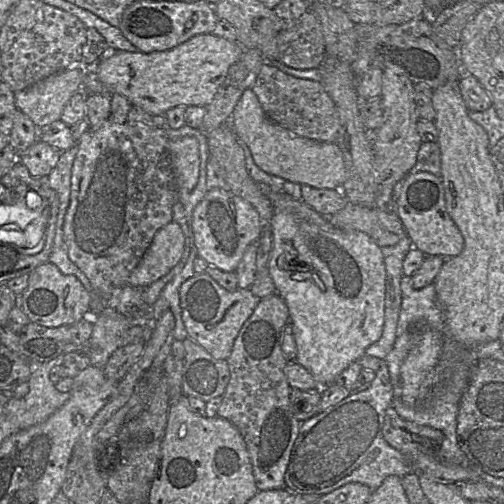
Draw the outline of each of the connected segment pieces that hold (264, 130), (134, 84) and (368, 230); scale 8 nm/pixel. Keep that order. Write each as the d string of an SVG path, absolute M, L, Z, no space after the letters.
M246 89L227 121L236 137L250 149L255 164L267 174L319 189L342 189L346 181L343 152L336 143L298 136L271 121L252 89Z
M199 34L164 51L110 51L94 67L98 79L110 93L125 96L132 105L151 115L164 115L176 106L211 104L229 68L243 52L244 48L237 41L214 34Z
M349 202L329 219L335 227L365 233L381 248L394 246L407 235L397 213L388 213Z

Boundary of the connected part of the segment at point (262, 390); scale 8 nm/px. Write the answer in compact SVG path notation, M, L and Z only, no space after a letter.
M274 293L259 302L253 314L242 326L235 339L231 355L227 359L230 380L217 412L218 417L231 422L241 433L247 446L255 484L259 491L285 489L284 476L301 424L294 417L290 405L292 388L285 374L289 361L282 351L284 329L289 323L289 309L279 294Z

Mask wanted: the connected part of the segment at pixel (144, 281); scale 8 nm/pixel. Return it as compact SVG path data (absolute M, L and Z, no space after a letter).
M171 221L155 235L149 249L132 272L128 285L144 289L167 275L181 260L185 236L181 226Z

